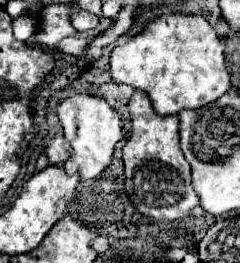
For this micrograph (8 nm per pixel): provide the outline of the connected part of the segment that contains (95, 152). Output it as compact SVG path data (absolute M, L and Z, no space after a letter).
M75 93L57 105L57 115L63 125L65 137L69 139L73 153L63 163L67 173L79 173L81 179L93 179L99 177L111 163L113 149L119 139L123 139L123 127L117 111L101 97L89 95L89 93Z

